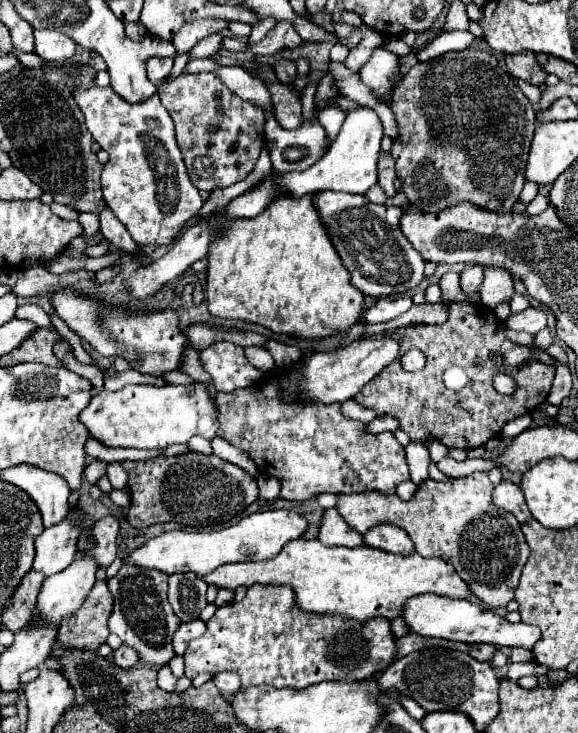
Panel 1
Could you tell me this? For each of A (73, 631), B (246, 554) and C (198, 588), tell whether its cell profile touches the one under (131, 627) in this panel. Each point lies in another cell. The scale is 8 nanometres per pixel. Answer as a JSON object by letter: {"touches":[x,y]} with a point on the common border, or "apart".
{"A":{"touches":[112,607]},"B":{"touches":[146,568]},"C":{"touches":[170,603]}}

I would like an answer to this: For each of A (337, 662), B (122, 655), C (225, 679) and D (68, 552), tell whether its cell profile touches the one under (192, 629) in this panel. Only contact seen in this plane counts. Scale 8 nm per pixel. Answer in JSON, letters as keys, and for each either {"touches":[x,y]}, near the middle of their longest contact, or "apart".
{"A":{"touches":[195,638]},"B":"apart","C":"apart","D":"apart"}

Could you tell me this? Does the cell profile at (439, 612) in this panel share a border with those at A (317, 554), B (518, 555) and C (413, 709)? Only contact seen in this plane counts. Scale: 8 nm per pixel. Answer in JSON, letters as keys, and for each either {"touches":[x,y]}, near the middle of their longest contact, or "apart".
{"A":{"touches":[434,594]},"B":{"touches":[490,607]},"C":"apart"}

